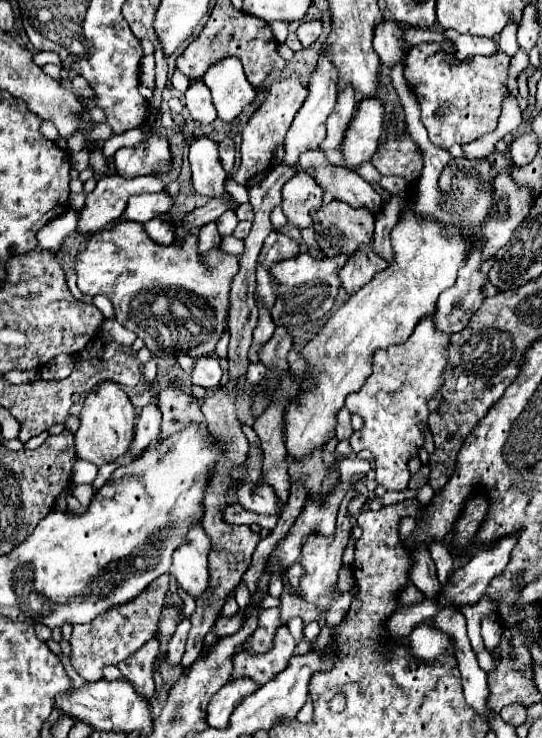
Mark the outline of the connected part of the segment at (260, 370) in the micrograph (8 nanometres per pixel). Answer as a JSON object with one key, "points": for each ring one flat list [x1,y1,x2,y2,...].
{"points":[[252,363,252,365,248,365,246,381,250,381,252,385,256,385,258,381,262,381,262,379,264,379,264,373,266,373,264,365,260,365,260,363]]}

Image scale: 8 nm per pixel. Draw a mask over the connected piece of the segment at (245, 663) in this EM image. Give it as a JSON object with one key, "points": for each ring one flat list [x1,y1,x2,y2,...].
{"points":[[280,627,276,633,276,645,266,655,250,655,250,653,236,653,232,657,232,675,230,679,248,677,256,685,264,685,274,679,280,671,288,667,292,651,296,647,294,637,290,635,288,627]]}

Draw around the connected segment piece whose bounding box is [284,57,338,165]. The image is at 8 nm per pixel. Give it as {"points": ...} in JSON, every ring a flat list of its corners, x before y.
{"points":[[320,57,312,75,310,75,310,81,308,81,308,97,306,97,304,105,300,107,290,131,286,133,286,141,284,141,286,157,284,157,284,161,288,161,290,165,294,165,298,161,300,153,304,153,308,149,316,149,324,141,324,137,326,137,324,125,326,125,328,113,332,113,332,105,336,103,336,93,338,93,336,83,338,83,338,73,336,73,334,63,326,57]]}

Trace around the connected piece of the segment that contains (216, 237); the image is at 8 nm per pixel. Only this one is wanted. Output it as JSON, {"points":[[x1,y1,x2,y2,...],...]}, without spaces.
{"points":[[206,223,198,233,198,253,204,257,210,249,220,247,220,241,222,241,222,235,218,233,216,223]]}

